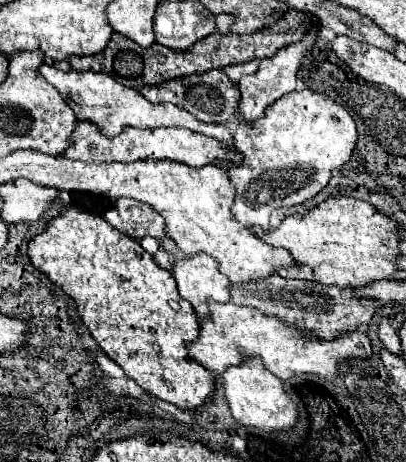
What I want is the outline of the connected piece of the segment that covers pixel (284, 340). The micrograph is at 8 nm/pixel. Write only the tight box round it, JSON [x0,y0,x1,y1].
[187,301,371,381]

